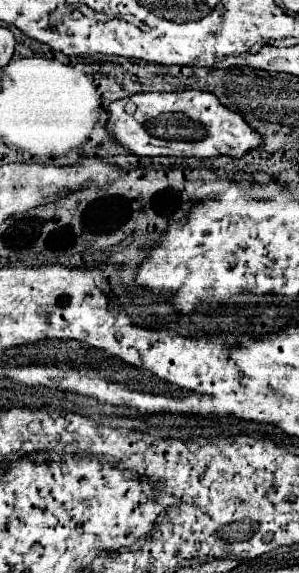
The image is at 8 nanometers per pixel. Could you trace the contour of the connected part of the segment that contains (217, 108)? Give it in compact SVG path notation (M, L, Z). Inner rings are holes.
M173 91L173 93L139 93L129 99L111 103L107 133L117 143L141 157L245 157L263 145L263 137L235 111L229 111L209 91Z

